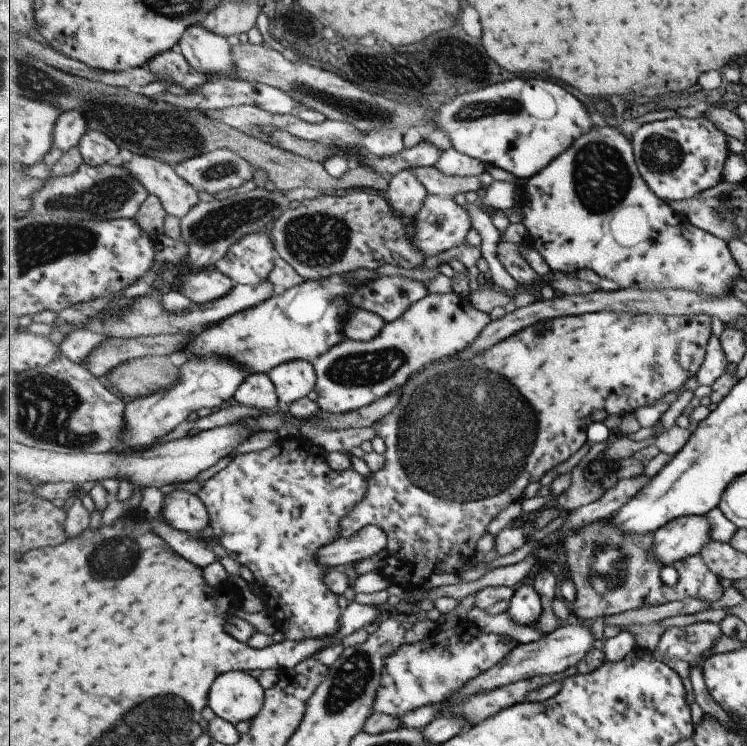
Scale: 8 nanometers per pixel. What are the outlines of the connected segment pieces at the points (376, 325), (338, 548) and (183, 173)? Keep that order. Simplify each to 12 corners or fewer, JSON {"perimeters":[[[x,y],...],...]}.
{"perimeters":[[[353,309],[344,334],[355,341],[377,339],[386,321]],[[378,525],[338,539],[318,553],[328,570],[373,559],[388,548]],[[218,149],[176,172],[197,191],[215,194],[253,181],[257,169]]]}

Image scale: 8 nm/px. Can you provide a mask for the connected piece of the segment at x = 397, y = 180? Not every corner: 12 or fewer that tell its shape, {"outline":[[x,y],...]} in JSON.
{"outline":[[414,170],[391,177],[388,200],[412,219],[422,210],[428,191]]}

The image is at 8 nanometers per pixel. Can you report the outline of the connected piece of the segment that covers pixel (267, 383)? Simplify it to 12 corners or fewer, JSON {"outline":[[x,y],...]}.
{"outline":[[267,373],[249,374],[234,399],[261,410],[278,407]]}

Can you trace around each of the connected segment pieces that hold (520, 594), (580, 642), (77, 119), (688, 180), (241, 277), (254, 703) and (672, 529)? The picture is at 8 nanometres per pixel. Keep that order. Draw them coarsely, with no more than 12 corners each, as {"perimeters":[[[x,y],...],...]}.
{"perimeters":[[[519,586],[507,612],[517,625],[540,620],[542,599],[534,586]],[[587,621],[519,644],[455,697],[563,677],[593,650]],[[63,111],[54,129],[54,148],[66,153],[88,132],[80,111]],[[675,116],[632,134],[659,199],[693,199],[724,181],[726,135]],[[267,231],[246,235],[215,266],[235,285],[266,282],[280,257]],[[249,672],[220,675],[208,706],[235,725],[262,712],[266,690]],[[703,516],[655,532],[650,558],[673,567],[711,541]]]}

